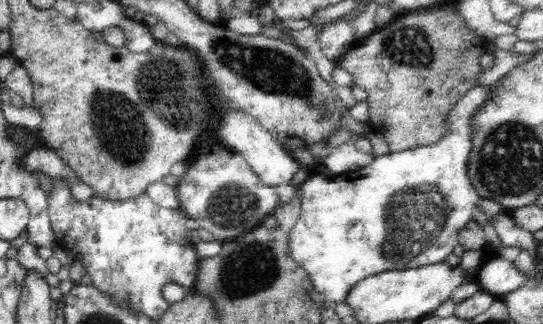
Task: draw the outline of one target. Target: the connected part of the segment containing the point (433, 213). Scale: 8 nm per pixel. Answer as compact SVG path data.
M497 80L497 82L491 84L491 86L485 84L485 88L477 85L471 88L471 90L468 90L465 96L462 96L458 100L457 106L449 112L450 133L445 134L445 138L441 138L441 140L431 143L429 146L418 146L409 150L374 156L371 164L367 164L367 166L357 171L351 171L341 175L310 173L306 180L298 186L298 190L302 191L300 194L301 210L300 217L289 232L289 252L298 266L301 266L308 277L311 277L314 288L323 294L325 300L330 300L335 303L344 302L344 296L351 286L355 286L355 283L361 282L363 278L371 277L378 273L385 273L394 269L407 270L421 268L421 266L431 266L447 261L447 256L453 252L453 248L458 244L459 232L461 232L461 229L465 228L467 222L473 218L473 213L480 199L473 183L470 181L469 170L467 170L467 157L470 156L475 132L474 114L482 108L485 101L490 99L490 90L494 89L494 86L499 83L500 80Z

